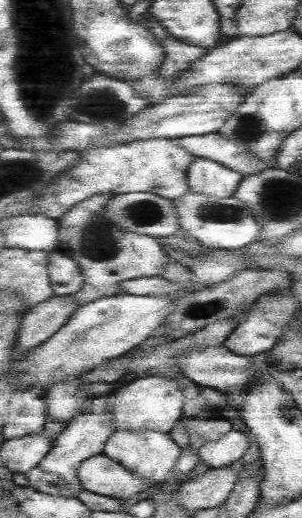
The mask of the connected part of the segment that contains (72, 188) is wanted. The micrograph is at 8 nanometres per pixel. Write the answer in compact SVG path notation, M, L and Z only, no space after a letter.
M140 141L134 145L116 145L108 149L92 149L82 153L84 163L74 167L56 183L50 183L40 197L40 215L50 219L62 219L76 203L92 197L94 193L114 191L124 193L154 193L166 199L176 199L190 191L188 187L188 165L192 163L192 153L174 147L174 141Z

